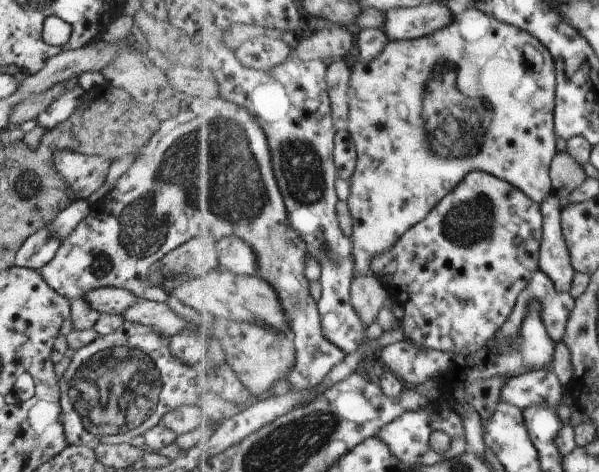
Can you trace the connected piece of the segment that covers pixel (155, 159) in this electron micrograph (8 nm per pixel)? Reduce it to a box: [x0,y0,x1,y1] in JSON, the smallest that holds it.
[39,95,346,392]

